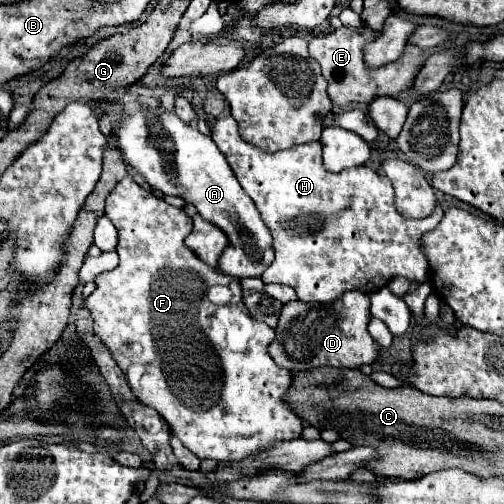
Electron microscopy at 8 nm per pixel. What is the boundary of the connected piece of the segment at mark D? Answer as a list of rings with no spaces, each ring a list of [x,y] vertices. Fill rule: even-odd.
[[[346,292],[328,308],[326,304],[306,304],[294,300],[282,308],[276,340],[270,344],[268,352],[278,366],[290,372],[306,372],[320,366],[360,368],[364,364],[372,364],[380,348],[366,330],[368,320],[370,298],[364,292]],[[330,310],[336,316],[330,316]]]

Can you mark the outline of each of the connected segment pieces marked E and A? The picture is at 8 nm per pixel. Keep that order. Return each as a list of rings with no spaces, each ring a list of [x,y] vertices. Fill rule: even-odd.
[[[340,26],[326,36],[314,36],[310,40],[308,52],[320,64],[322,76],[328,80],[328,96],[330,96],[332,104],[336,104],[336,106],[346,106],[350,102],[370,104],[374,96],[398,96],[400,92],[404,92],[412,86],[418,70],[422,68],[424,50],[414,44],[406,44],[406,50],[398,62],[386,64],[384,68],[378,68],[378,70],[370,70],[362,62],[362,46],[366,46],[366,42],[372,42],[378,34],[380,32],[374,32],[366,26],[362,30],[352,30],[352,28]]]
[[[128,92],[122,98],[104,102],[106,112],[120,108],[120,118],[114,122],[114,136],[120,142],[120,150],[130,168],[140,172],[152,188],[164,194],[182,196],[188,204],[194,204],[202,218],[220,226],[228,234],[232,248],[226,248],[218,260],[218,270],[234,278],[260,278],[262,272],[274,262],[272,236],[262,222],[254,202],[244,194],[240,182],[232,174],[226,158],[210,136],[200,134],[196,128],[180,122],[174,114],[166,114],[154,100],[142,104]]]

